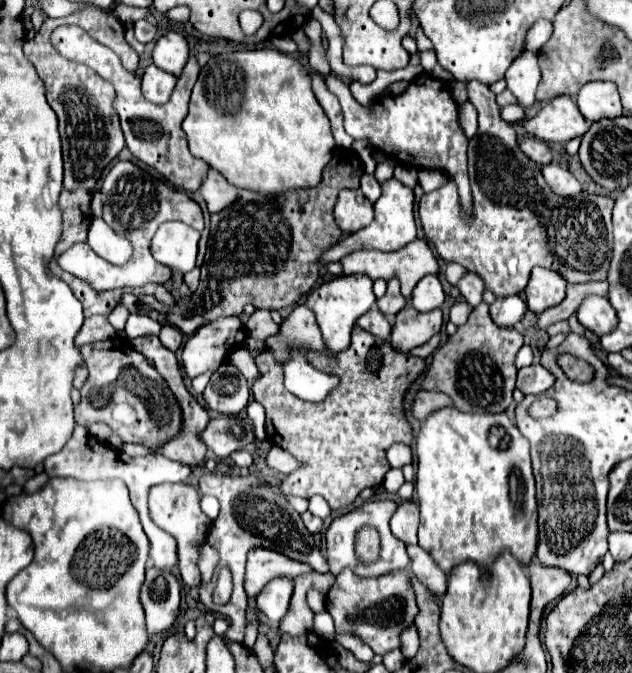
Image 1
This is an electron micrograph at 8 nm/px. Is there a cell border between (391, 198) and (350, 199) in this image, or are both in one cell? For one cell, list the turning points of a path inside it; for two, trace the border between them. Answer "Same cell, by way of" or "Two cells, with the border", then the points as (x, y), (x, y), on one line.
Two cells, with the border (343, 234), (351, 235), (353, 232), (371, 224), (374, 218), (374, 203)

